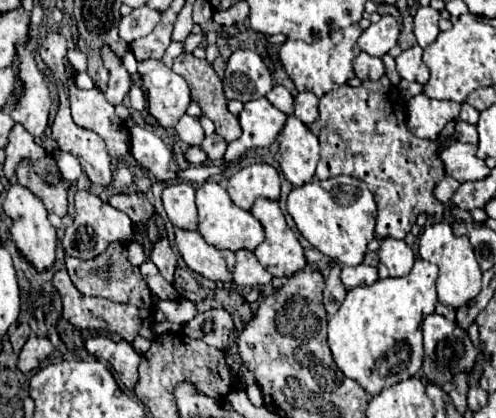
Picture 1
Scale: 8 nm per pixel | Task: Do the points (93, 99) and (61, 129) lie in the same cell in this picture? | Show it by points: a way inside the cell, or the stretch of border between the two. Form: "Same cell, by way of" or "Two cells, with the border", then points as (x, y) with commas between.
Two cells, with the border (67, 87), (70, 93), (70, 110), (73, 121), (79, 127), (97, 133), (105, 141), (108, 154), (113, 160)

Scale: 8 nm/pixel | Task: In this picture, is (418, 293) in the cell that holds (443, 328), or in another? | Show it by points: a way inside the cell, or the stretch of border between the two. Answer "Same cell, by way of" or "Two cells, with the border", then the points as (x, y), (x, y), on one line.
Two cells, with the border (420, 375), (424, 359), (424, 339), (421, 331), (421, 323), (423, 322), (423, 319), (427, 317), (427, 315), (430, 315), (431, 313), (435, 312)

